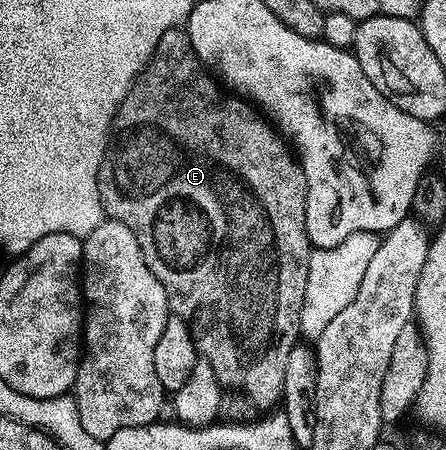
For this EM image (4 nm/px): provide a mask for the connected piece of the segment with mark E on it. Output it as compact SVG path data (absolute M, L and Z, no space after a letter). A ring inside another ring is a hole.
M180 27L165 31L165 35L161 35L149 63L131 84L131 89L125 95L115 121L111 124L111 136L99 168L99 198L103 204L104 214L110 220L125 223L125 227L129 227L129 231L137 235L137 243L141 247L141 255L145 255L149 271L153 271L161 287L165 287L168 310L182 319L193 335L196 354L207 361L213 367L213 371L217 371L220 385L228 390L240 389L253 404L260 405L263 411L278 406L281 401L285 383L285 363L289 360L289 351L295 349L301 337L299 316L303 306L305 283L309 279L309 259L313 252L305 227L305 177L299 177L299 181L295 181L295 189L299 189L299 193L291 193L291 169L287 169L287 165L291 165L295 159L297 157L292 146L280 136L276 126L256 106L238 95L228 95L224 92L220 82L199 62L199 56L193 51L191 41L187 37L186 28ZM291 197L299 201L299 209L295 209L295 213L283 213L283 221L275 225L275 213L279 213L279 209L287 209L287 201L291 201Z

